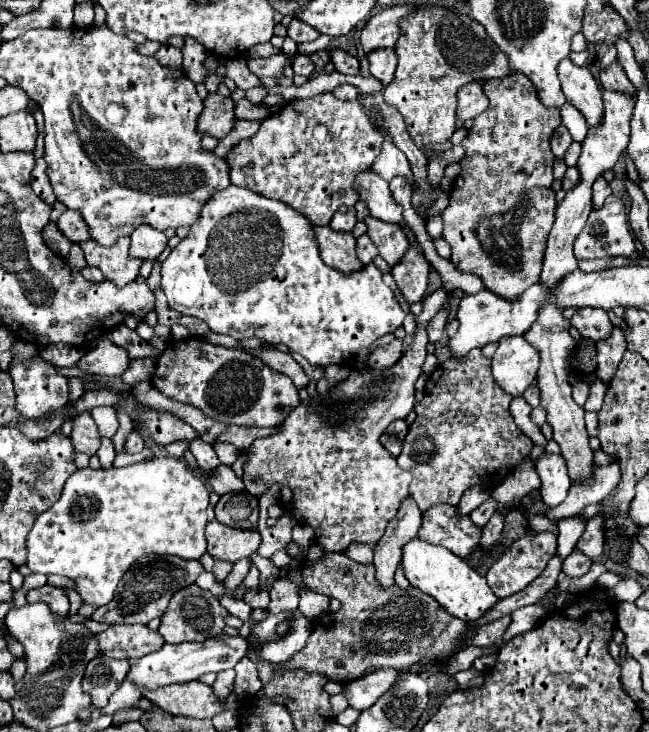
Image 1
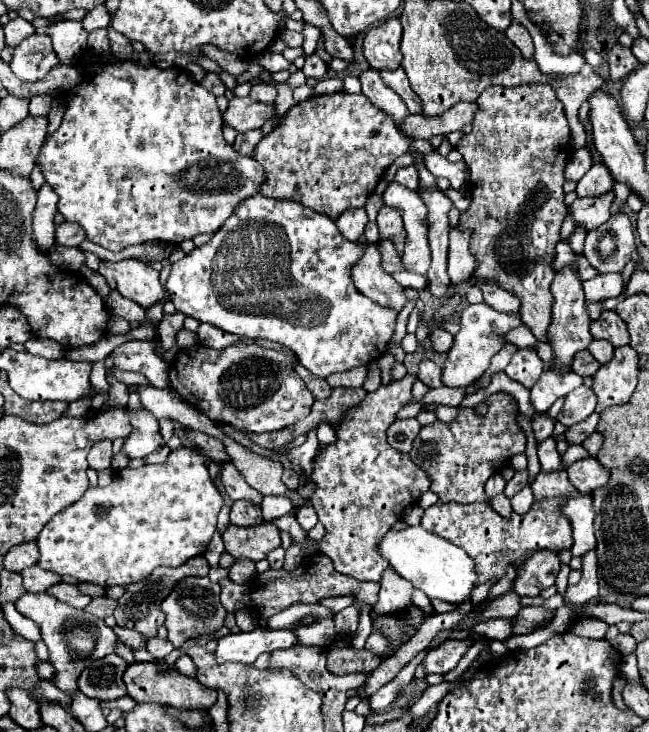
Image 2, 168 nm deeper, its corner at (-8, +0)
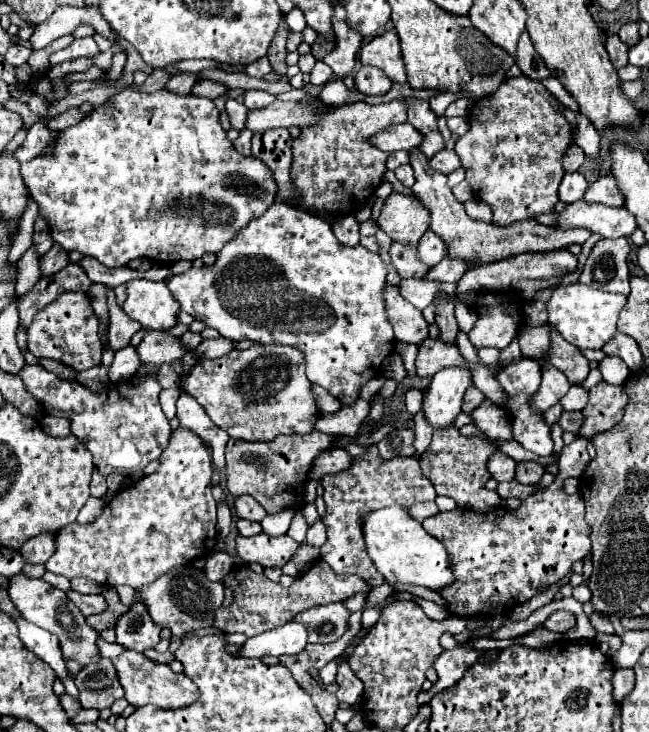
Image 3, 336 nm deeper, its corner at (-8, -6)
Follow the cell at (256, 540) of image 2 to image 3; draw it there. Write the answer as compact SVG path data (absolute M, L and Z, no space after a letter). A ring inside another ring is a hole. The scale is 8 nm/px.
M258 533L252 537L236 537L236 555L244 563L260 563L262 567L282 567L300 547L292 537L270 537Z

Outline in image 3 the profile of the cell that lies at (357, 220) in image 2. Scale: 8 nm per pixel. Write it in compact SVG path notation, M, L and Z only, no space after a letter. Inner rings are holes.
M352 213L340 217L340 219L336 219L336 221L332 223L332 231L334 231L334 235L336 235L338 241L344 243L346 247L356 247L356 245L360 243L358 227L360 227L360 223L356 221L356 217L354 217Z

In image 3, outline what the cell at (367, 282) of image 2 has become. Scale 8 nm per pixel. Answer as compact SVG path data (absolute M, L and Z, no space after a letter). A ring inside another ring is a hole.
M394 285L384 287L384 305L388 321L394 327L396 341L420 345L428 337L428 323L424 321L422 311L418 311L412 303L408 303L400 295L398 287Z

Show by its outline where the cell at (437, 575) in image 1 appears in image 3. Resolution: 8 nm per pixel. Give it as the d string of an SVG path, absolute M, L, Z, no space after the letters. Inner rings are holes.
M384 507L380 511L372 511L364 521L364 537L372 563L390 585L422 585L432 591L442 591L456 581L446 547L436 537L426 533L422 525L414 521L402 507Z

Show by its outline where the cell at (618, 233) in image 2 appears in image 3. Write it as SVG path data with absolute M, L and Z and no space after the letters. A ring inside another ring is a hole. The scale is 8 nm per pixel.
M626 237L620 239L600 239L578 277L580 283L610 291L610 293L630 293L630 271L628 271L628 253L630 253L630 241Z

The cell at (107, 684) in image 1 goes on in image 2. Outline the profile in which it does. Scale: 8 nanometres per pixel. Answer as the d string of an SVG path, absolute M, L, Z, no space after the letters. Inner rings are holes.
M110 655L104 663L94 663L92 667L84 669L84 673L78 677L78 689L98 701L112 701L126 695L126 685L122 681L122 675L126 671L128 663L118 657Z

